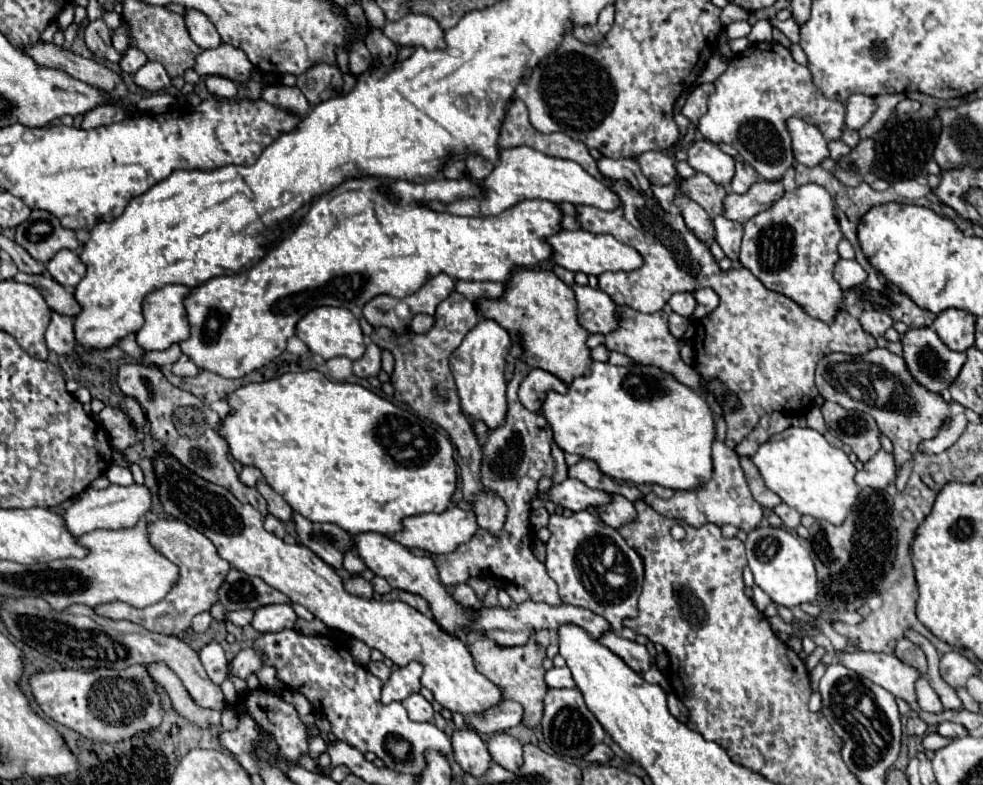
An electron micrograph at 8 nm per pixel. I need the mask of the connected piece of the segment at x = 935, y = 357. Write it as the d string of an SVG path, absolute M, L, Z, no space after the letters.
M932 327L910 329L904 335L902 343L904 343L904 359L906 359L910 373L916 377L916 381L920 381L920 385L924 385L932 393L942 393L944 389L948 389L948 385L958 377L958 373L966 361L966 355L950 351L940 341L940 337L936 337L936 333L932 333Z

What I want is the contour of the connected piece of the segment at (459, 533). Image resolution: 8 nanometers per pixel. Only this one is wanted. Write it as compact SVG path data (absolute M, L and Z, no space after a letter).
M450 505L444 513L424 513L424 515L414 515L414 517L406 517L404 521L404 529L396 535L390 535L394 541L402 543L404 547L412 549L424 549L432 555L448 555L452 553L456 547L460 547L462 543L468 543L472 539L472 535L478 531L478 523L476 523L476 515L472 511L464 511L456 505Z

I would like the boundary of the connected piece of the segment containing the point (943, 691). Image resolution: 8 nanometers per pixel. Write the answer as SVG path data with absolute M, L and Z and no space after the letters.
M908 629L904 635L906 635L906 639L910 639L914 645L918 645L918 647L924 651L924 655L926 655L926 659L928 659L928 673L926 673L926 677L928 677L932 689L940 695L942 705L944 705L946 709L950 709L950 711L962 711L962 701L958 699L956 691L954 691L950 685L946 685L946 683L942 681L940 673L938 673L938 659L940 659L940 657L938 657L938 651L934 649L934 645L932 645L926 637L922 637L920 633L916 633L914 629Z

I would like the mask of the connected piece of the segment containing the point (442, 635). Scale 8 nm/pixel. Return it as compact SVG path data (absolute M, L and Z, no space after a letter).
M164 449L156 451L154 473L164 513L204 533L214 543L218 555L232 563L232 567L264 579L270 587L288 595L292 603L304 605L326 627L364 641L368 647L378 649L384 657L392 659L398 667L404 667L410 661L422 663L422 687L428 687L444 709L466 717L474 713L480 715L492 705L500 705L504 701L502 689L476 671L466 641L458 635L446 633L436 619L422 615L402 601L376 601L350 595L338 573L316 557L316 553L298 543L288 545L274 533L268 533L262 527L262 515L250 503L244 505L228 489L190 473Z

